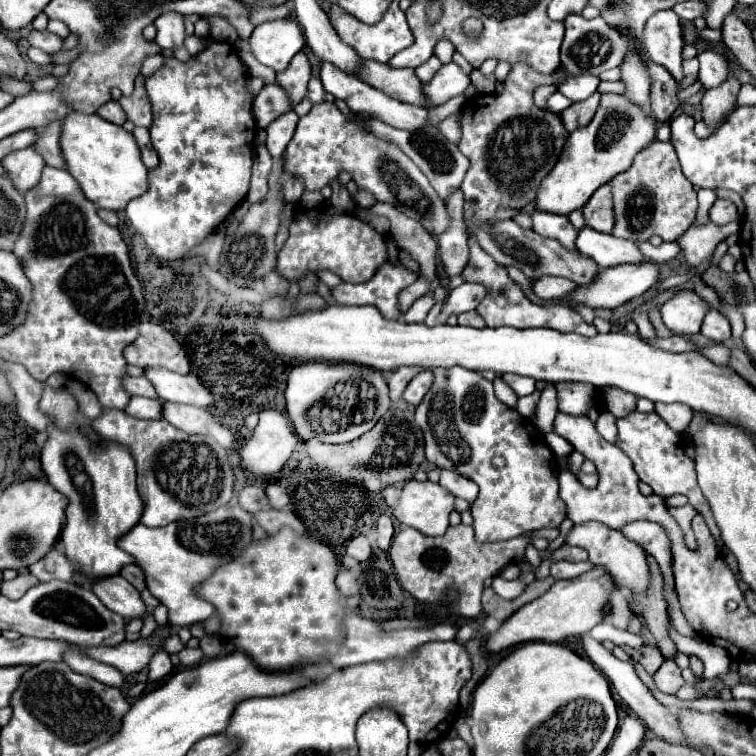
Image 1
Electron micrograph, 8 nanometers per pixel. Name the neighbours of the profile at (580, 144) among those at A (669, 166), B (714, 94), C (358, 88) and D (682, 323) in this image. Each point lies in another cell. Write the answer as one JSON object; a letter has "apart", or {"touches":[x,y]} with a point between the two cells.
{"A":{"touches":[632,160]},"B":"apart","C":"apart","D":"apart"}

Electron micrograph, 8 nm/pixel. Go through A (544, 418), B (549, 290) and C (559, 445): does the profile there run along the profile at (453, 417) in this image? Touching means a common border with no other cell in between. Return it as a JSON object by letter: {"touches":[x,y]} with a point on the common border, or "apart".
{"A":{"touches":[538,428]},"B":"apart","C":{"touches":[551,450]}}

